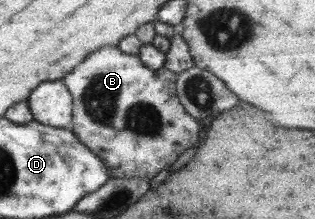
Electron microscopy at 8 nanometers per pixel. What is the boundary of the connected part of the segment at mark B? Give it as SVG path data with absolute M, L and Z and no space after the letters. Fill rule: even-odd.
M105 46L96 50L62 82L69 90L74 90L74 127L77 138L107 164L111 178L131 180L132 178L156 177L156 172L164 170L194 144L198 144L200 124L198 119L186 114L176 92L178 74L165 66L154 70L147 67L138 55L126 54L118 46Z

